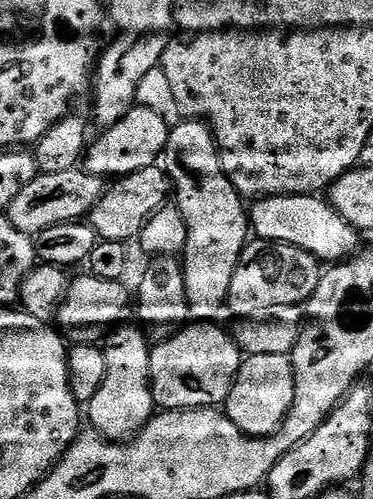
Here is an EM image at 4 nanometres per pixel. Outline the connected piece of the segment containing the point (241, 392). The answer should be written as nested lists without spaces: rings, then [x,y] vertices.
[[[285,355],[245,356],[226,402],[226,412],[236,426],[252,437],[268,437],[280,431],[284,416],[294,403],[295,368]]]

